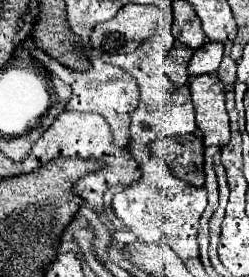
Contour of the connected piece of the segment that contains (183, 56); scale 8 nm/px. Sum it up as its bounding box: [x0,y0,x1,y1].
[165,45,193,87]

